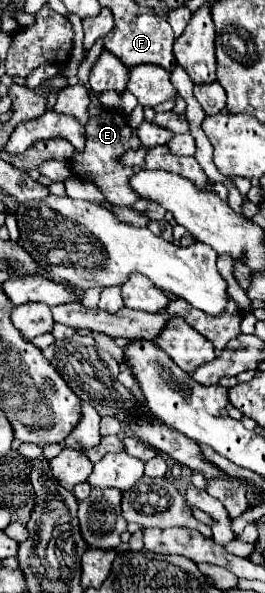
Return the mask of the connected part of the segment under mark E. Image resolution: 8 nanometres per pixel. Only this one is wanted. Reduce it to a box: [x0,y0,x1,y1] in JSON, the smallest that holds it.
[70,90,142,206]

